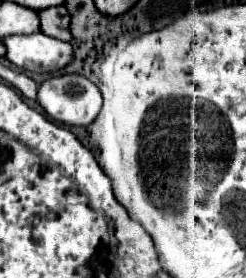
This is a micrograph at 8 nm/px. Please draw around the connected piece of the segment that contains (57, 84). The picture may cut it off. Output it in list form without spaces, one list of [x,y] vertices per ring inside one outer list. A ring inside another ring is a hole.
[[[58,75],[40,85],[38,103],[54,121],[84,127],[100,113],[102,95],[82,75]]]

